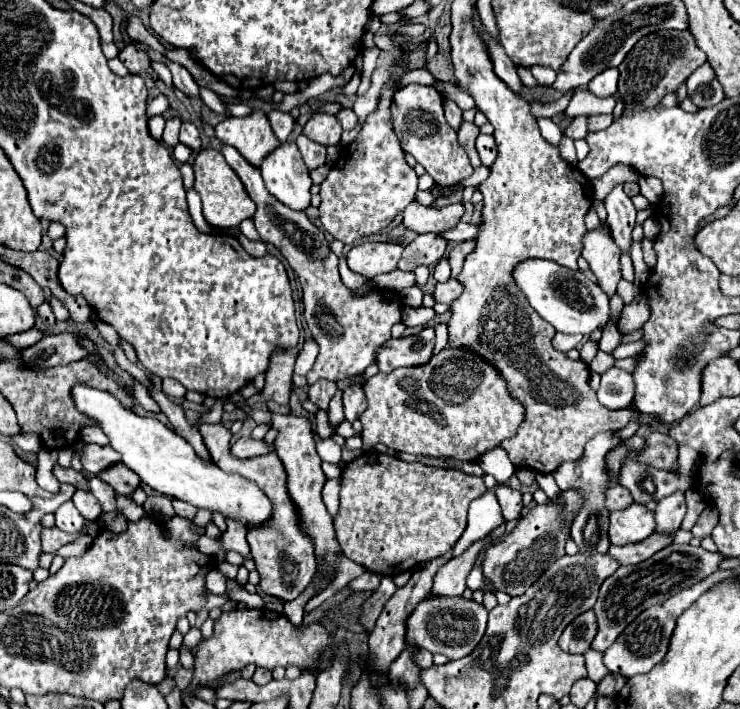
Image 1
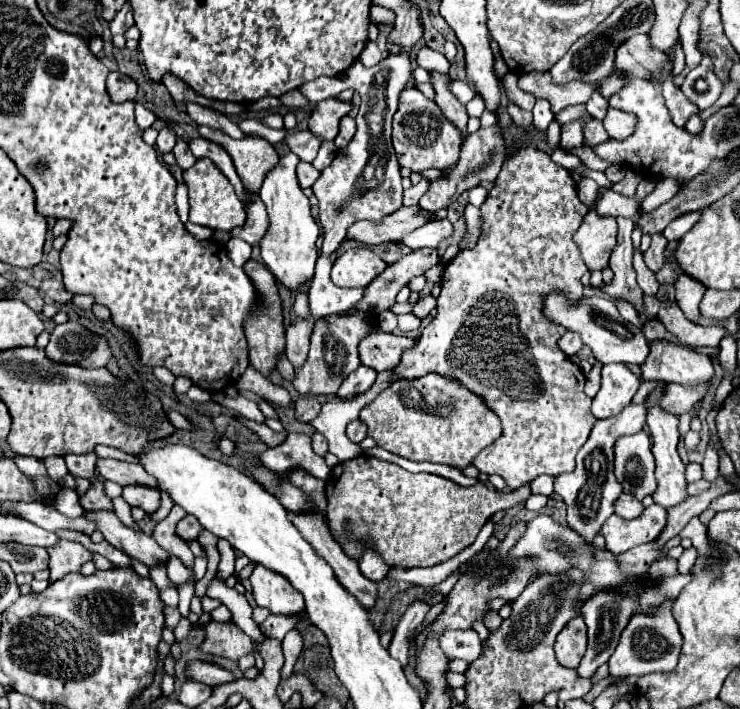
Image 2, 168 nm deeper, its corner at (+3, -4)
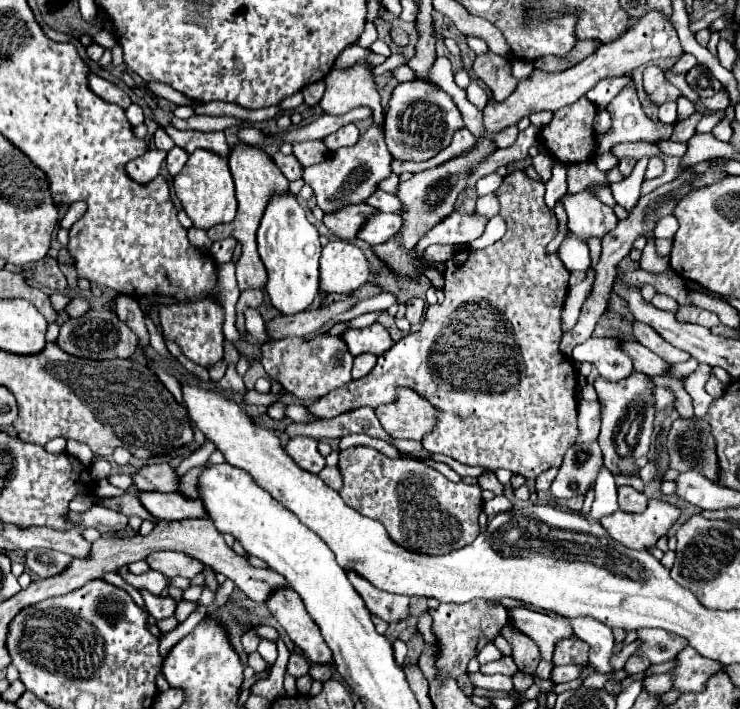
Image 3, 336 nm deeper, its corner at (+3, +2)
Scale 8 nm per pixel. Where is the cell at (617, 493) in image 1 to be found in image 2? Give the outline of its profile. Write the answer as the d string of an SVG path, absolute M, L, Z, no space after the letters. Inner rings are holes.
M620 494L620 498L614 504L614 512L620 518L636 518L642 514L642 510L644 510L642 502L636 500L632 494Z

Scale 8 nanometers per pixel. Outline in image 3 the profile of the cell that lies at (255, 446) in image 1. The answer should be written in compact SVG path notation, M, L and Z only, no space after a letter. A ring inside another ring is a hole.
M296 436L288 442L286 452L294 458L294 462L312 474L318 474L324 466L326 460L324 456L318 452L318 442L314 438L306 438L306 436Z

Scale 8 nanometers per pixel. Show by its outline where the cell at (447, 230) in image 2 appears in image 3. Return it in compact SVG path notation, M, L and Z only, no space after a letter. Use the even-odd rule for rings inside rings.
M372 212L368 214L368 222L358 230L356 238L368 242L368 244L382 244L384 240L392 238L402 228L402 218L396 214L384 214L384 212Z

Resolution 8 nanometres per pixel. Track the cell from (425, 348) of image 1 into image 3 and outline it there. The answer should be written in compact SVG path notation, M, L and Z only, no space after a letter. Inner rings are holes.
M378 322L366 326L362 330L360 328L346 328L340 334L340 338L344 338L344 342L348 346L348 352L352 356L358 356L358 354L364 354L364 352L380 356L394 344L390 340L388 330Z

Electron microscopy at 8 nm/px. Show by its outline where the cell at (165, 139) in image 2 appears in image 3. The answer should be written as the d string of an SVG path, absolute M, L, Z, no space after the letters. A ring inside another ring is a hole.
M158 128L156 130L156 134L154 134L154 146L156 148L160 148L160 150L172 150L174 148L174 142L172 142L172 138L162 130L162 128Z

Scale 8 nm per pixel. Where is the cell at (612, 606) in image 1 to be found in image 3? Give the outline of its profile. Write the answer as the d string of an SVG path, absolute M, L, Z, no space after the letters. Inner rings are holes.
M554 666L552 668L552 674L550 674L550 680L554 684L562 684L562 682L570 682L570 680L576 680L580 676L580 668L578 666Z

